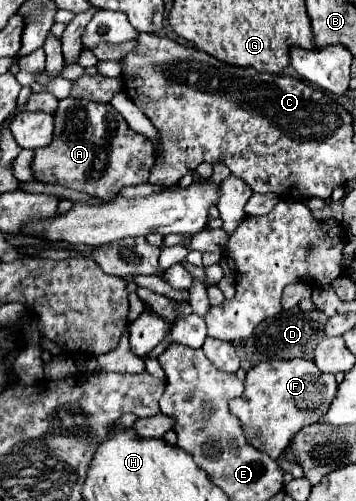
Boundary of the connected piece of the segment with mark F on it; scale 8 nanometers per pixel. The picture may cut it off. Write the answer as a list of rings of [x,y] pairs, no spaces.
[[[267,360],[259,362],[247,372],[245,390],[239,398],[231,400],[229,408],[239,418],[247,442],[259,452],[265,452],[277,460],[283,448],[303,426],[323,420],[335,392],[335,376],[319,372],[311,360]]]

